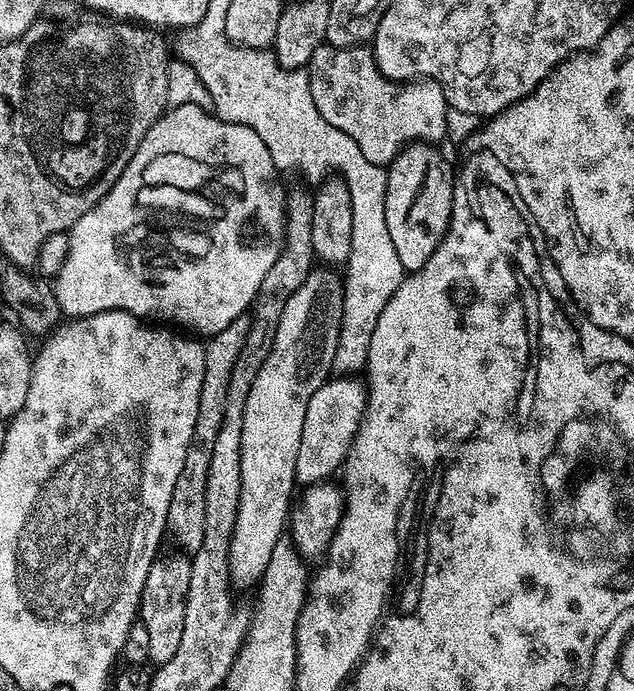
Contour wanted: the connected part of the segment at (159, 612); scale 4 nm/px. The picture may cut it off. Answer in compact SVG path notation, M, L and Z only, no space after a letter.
M183 555L157 558L150 566L150 574L146 574L146 582L140 595L138 618L146 626L150 641L149 661L159 666L170 662L178 646L182 642L182 626L186 622L186 602L190 590L191 559Z

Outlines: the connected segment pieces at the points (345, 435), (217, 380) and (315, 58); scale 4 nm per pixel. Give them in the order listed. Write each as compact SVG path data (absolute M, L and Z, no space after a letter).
M329 378L318 390L314 390L314 398L306 406L306 418L302 422L302 442L298 446L298 462L296 463L296 483L300 486L323 484L332 475L341 471L344 459L348 456L350 446L356 437L358 426L364 417L364 408L368 404L368 389L356 378Z
M248 314L234 318L234 322L226 326L226 330L218 330L218 334L207 337L204 344L204 373L202 394L198 398L195 446L189 448L182 474L178 474L178 482L174 482L174 494L170 494L168 511L167 531L170 533L170 540L172 536L173 542L181 548L177 549L184 554L196 552L198 546L202 546L206 519L206 474L210 470L208 449L214 446L218 430L222 430L222 418L226 414L226 390L230 387L230 370L234 370L234 362L238 362L238 350L242 350L246 343L246 330L250 330L251 321L252 317Z
M330 43L319 44L306 65L310 94L318 114L338 126L362 150L370 162L385 167L391 164L407 143L438 142L447 135L446 114L449 104L444 88L434 80L390 81L376 64L373 49L368 46L336 48Z

